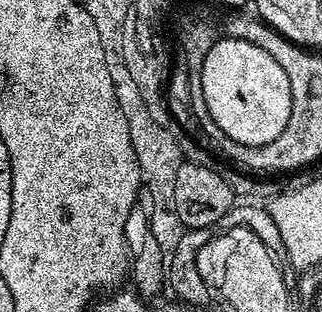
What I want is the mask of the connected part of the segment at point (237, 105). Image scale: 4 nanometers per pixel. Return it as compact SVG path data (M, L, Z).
M224 36L212 45L202 69L202 106L213 127L221 130L225 139L243 146L261 146L270 144L286 128L292 109L290 80L286 80L282 64L270 52L245 38Z

